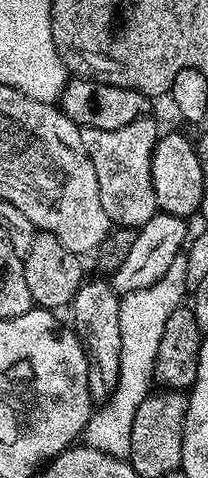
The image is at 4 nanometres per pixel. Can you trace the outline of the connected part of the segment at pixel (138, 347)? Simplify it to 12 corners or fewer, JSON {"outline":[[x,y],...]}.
{"outline":[[188,259],[120,298],[117,386],[83,445],[127,459],[154,386],[162,328],[190,290]]}

